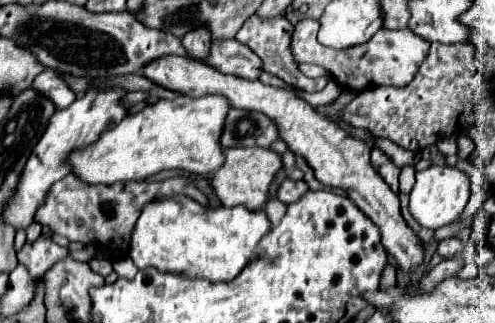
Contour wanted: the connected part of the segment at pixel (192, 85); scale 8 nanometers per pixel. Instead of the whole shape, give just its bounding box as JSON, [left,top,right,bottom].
[144,57,424,273]

